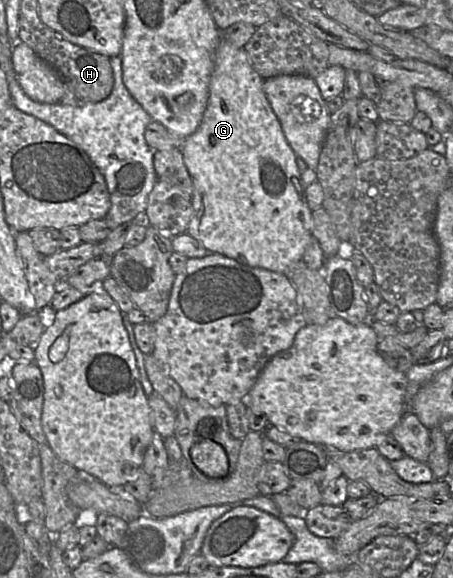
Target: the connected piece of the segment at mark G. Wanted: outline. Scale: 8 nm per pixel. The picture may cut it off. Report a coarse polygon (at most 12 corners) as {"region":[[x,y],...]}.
{"region":[[222,39],[186,233],[286,273],[312,211],[244,48]]}

